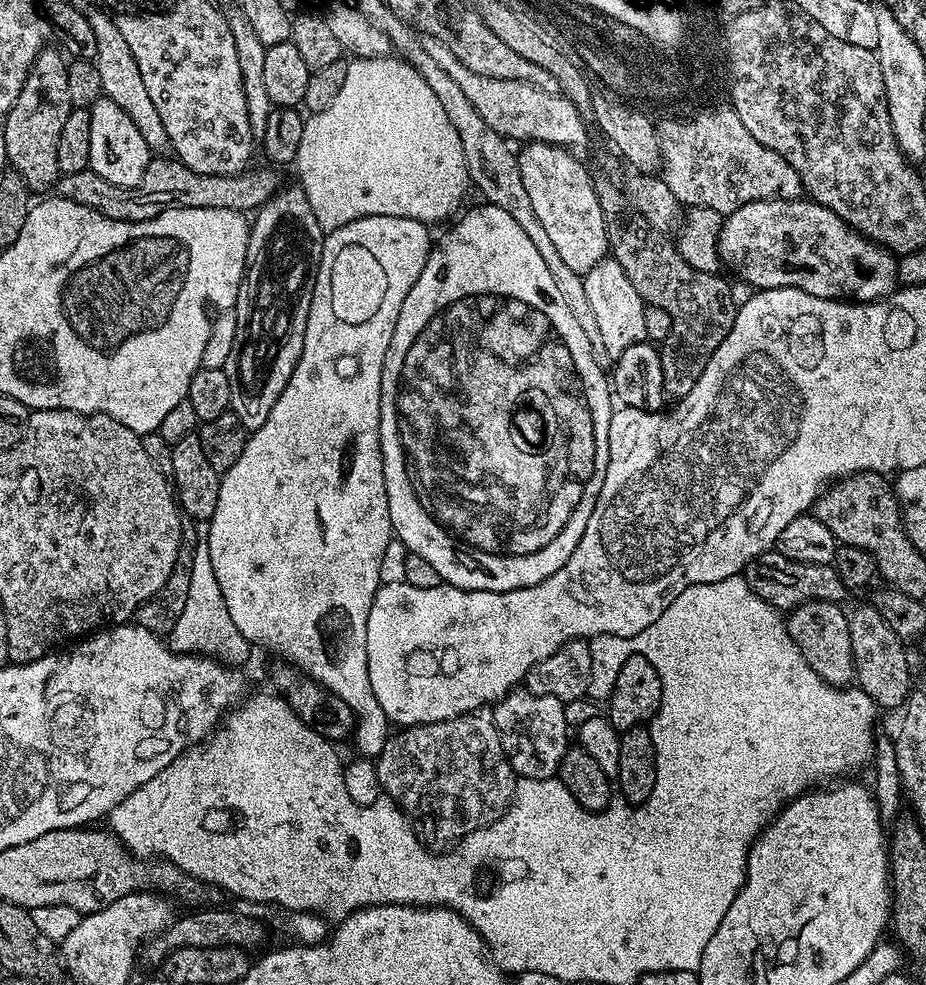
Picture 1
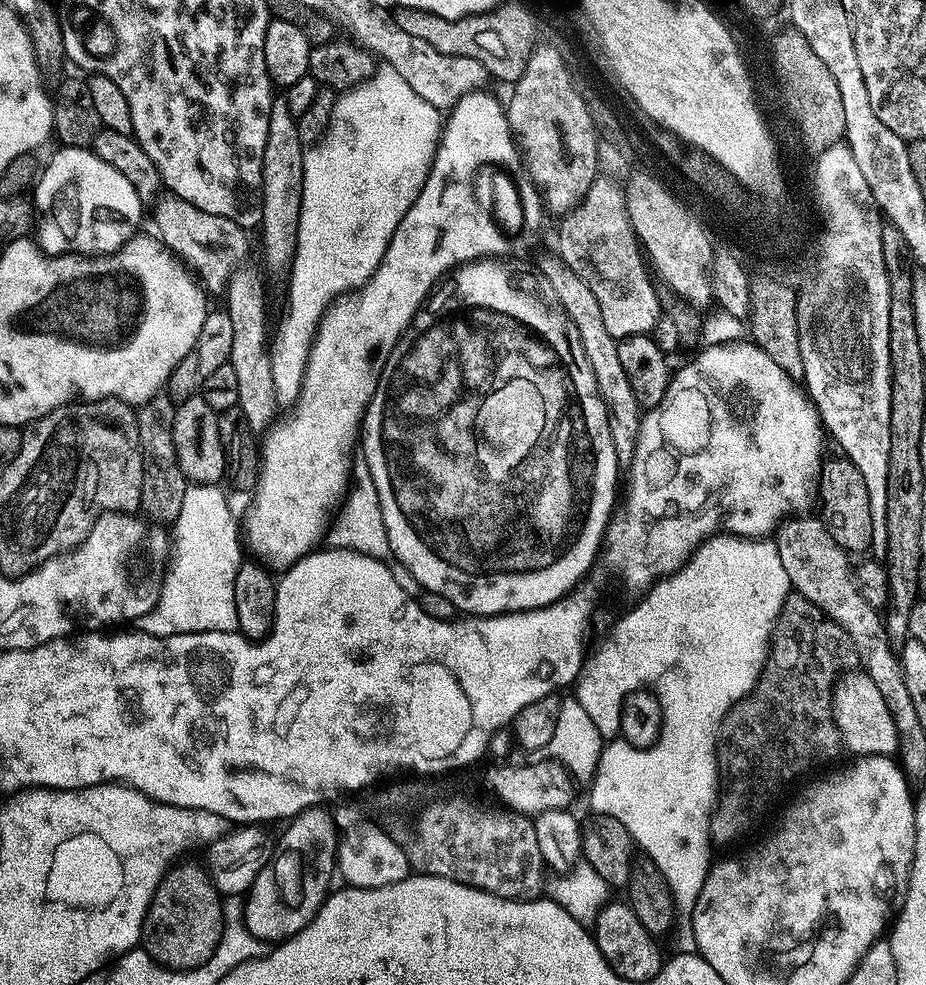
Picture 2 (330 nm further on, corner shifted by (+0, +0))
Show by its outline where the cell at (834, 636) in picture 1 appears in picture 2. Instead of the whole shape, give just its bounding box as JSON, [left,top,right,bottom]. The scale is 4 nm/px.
[832,672,900,757]

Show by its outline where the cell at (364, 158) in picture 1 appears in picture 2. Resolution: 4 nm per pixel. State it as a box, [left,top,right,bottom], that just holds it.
[270,63,441,409]

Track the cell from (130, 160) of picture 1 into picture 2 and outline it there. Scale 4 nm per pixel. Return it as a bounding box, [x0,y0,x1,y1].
[31,147,143,258]

